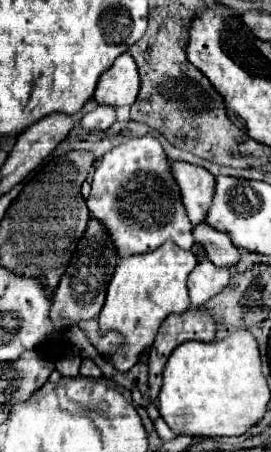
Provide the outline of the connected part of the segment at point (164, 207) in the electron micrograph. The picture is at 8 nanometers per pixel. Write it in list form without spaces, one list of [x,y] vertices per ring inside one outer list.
[[[147,135],[129,139],[105,153],[95,163],[87,207],[91,217],[105,223],[117,257],[121,259],[139,253],[151,253],[165,241],[173,241],[185,251],[195,245],[193,225],[185,215],[181,191],[171,173],[171,161],[155,137]]]

